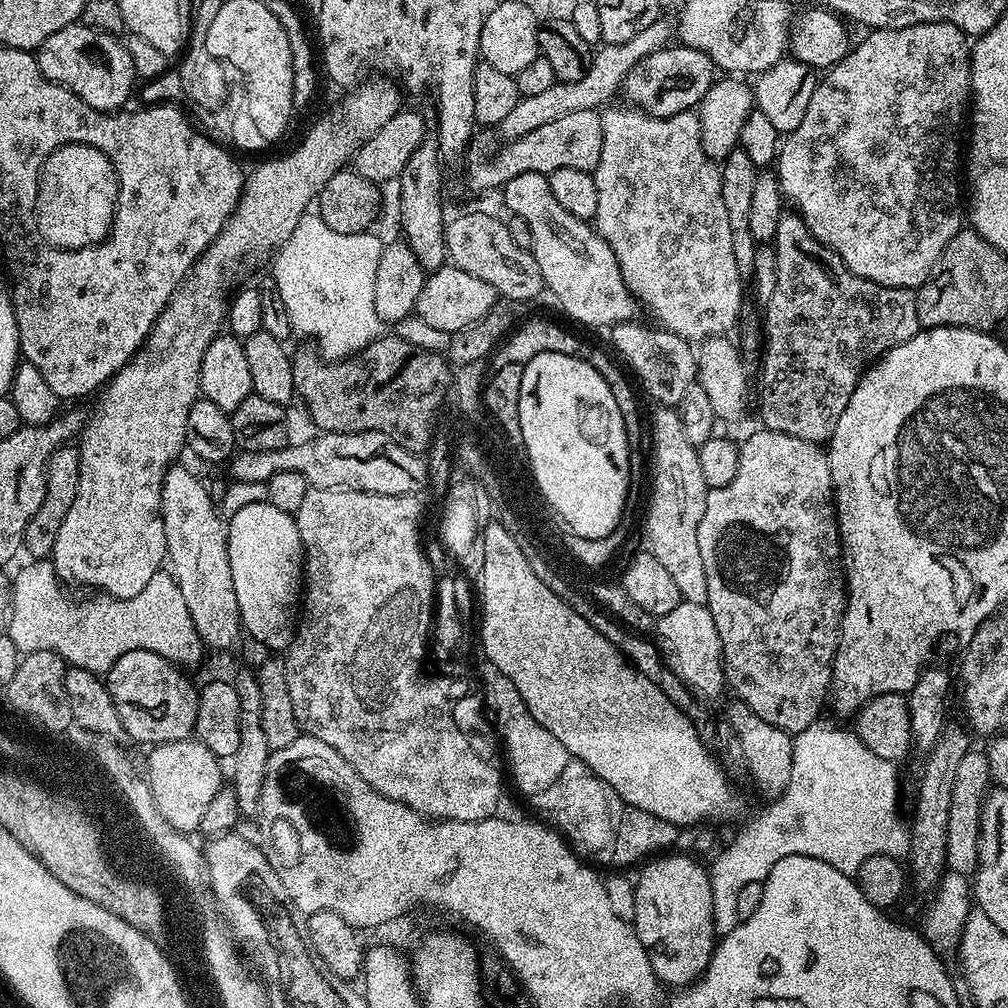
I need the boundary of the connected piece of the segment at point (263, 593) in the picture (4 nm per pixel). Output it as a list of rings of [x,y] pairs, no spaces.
[[[267,502],[251,504],[242,506],[242,510],[227,521],[227,525],[230,578],[234,578],[234,598],[238,598],[243,631],[247,635],[249,632],[262,647],[273,648],[276,654],[283,653],[294,635],[294,621],[302,600],[304,580],[304,543],[293,513],[278,510],[278,506]]]

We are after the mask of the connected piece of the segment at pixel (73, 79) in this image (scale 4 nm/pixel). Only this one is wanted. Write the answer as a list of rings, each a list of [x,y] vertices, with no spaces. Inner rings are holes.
[[[79,22],[70,23],[57,32],[49,31],[46,42],[35,49],[34,55],[45,78],[70,89],[79,100],[100,112],[123,109],[132,92],[132,83],[138,80],[123,39]]]

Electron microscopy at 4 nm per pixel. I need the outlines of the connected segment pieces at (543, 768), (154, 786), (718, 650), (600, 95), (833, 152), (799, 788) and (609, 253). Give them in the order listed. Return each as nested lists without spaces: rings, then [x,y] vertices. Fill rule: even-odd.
[[[496,668],[496,680],[500,680],[500,704],[496,704],[496,713],[491,719],[500,731],[500,736],[504,739],[504,744],[508,747],[508,764],[512,767],[512,780],[516,783],[516,788],[520,792],[525,792],[528,798],[534,798],[542,790],[554,786],[563,772],[569,771],[570,757],[568,751],[536,721],[534,714],[522,702],[522,694],[518,694],[518,689],[514,687],[514,682],[502,674],[502,670]]]
[[[195,738],[157,744],[149,752],[152,753],[148,756],[146,779],[158,810],[174,830],[195,833],[202,822],[202,814],[206,814],[206,806],[210,806],[214,794],[222,787],[221,761]]]
[[[681,600],[674,610],[670,610],[670,614],[655,621],[654,643],[660,650],[667,671],[683,687],[685,684],[689,693],[699,697],[716,696],[720,691],[725,691],[722,642],[719,641],[717,627],[707,604]]]
[[[661,14],[656,21],[650,23],[646,29],[639,31],[634,38],[628,42],[618,42],[617,44],[607,44],[595,49],[596,57],[590,60],[582,78],[578,82],[556,83],[550,86],[550,90],[545,90],[542,94],[533,96],[521,96],[518,106],[502,118],[498,125],[498,132],[504,135],[505,141],[516,140],[522,134],[530,134],[530,130],[538,130],[546,122],[554,122],[554,118],[562,118],[562,114],[570,114],[574,110],[599,109],[607,105],[612,95],[619,93],[624,84],[626,74],[646,58],[646,54],[654,54],[659,48],[665,47],[668,40],[674,36],[674,24],[667,20],[667,15]]]
[[[922,22],[914,26],[906,26],[905,28],[877,28],[867,33],[868,37],[858,43],[849,51],[847,56],[827,69],[823,73],[822,79],[817,83],[814,90],[814,98],[810,98],[810,106],[806,110],[806,115],[802,117],[802,122],[798,126],[798,130],[787,133],[783,137],[778,159],[774,164],[774,171],[780,177],[780,190],[789,205],[793,204],[795,211],[803,218],[804,225],[812,232],[814,239],[831,248],[832,251],[839,254],[842,262],[847,266],[855,276],[866,278],[870,282],[878,282],[882,286],[890,286],[891,288],[911,288],[919,289],[921,284],[928,281],[928,275],[932,273],[932,267],[938,262],[938,258],[942,254],[942,250],[946,250],[946,246],[950,242],[950,238],[954,238],[954,234],[958,234],[962,227],[960,221],[960,184],[962,188],[962,137],[966,132],[966,109],[970,104],[970,93],[972,91],[972,58],[970,55],[970,40],[969,37],[958,26],[954,26],[950,22]]]
[[[819,718],[812,721],[810,726],[797,733],[792,742],[792,765],[790,766],[790,782],[786,786],[783,796],[779,796],[777,800],[771,801],[749,824],[741,823],[739,825],[740,833],[721,850],[716,856],[716,861],[710,864],[710,875],[712,878],[712,897],[714,898],[714,926],[717,933],[723,934],[734,930],[740,925],[738,918],[738,894],[745,888],[750,886],[750,882],[762,882],[770,874],[770,870],[774,870],[774,865],[782,862],[782,858],[790,858],[791,856],[809,856],[810,858],[818,858],[822,862],[826,862],[830,866],[834,866],[834,870],[855,874],[858,866],[862,866],[862,862],[866,862],[868,856],[874,854],[886,854],[887,856],[895,856],[904,858],[911,853],[912,850],[912,834],[909,825],[900,817],[900,776],[896,773],[897,765],[886,758],[878,758],[878,754],[874,754],[865,746],[856,736],[855,731],[844,728],[835,728],[830,721],[825,718]]]
[[[527,172],[518,174],[518,178],[510,178],[502,189],[504,204],[511,215],[518,218],[526,218],[526,226],[530,226],[532,235],[531,252],[534,254],[534,262],[542,269],[545,289],[560,299],[560,304],[576,320],[584,320],[588,316],[588,308],[596,316],[604,312],[611,304],[616,304],[626,295],[624,279],[618,266],[618,258],[614,250],[605,242],[604,237],[596,231],[589,221],[570,214],[570,210],[562,210],[558,198],[554,198],[554,190],[550,190],[550,182],[547,175],[542,172]]]

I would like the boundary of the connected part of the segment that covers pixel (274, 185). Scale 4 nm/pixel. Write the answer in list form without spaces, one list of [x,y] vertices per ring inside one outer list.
[[[369,78],[347,94],[341,95],[344,97],[341,98],[340,105],[329,116],[322,117],[305,134],[304,141],[293,152],[276,156],[273,160],[264,160],[253,172],[247,173],[240,201],[236,203],[232,217],[228,219],[218,238],[214,238],[209,248],[198,257],[196,265],[180,283],[179,290],[170,298],[162,314],[158,314],[142,351],[104,385],[99,393],[100,405],[92,417],[87,417],[78,437],[78,494],[74,494],[74,502],[70,510],[66,510],[66,518],[62,518],[62,526],[58,530],[58,538],[50,557],[61,581],[76,579],[80,584],[96,588],[92,590],[125,600],[134,598],[134,594],[138,594],[142,586],[146,586],[146,582],[150,582],[150,578],[161,571],[168,555],[166,530],[162,526],[160,513],[162,482],[165,471],[172,467],[186,447],[190,406],[194,406],[201,395],[202,358],[212,339],[221,335],[225,327],[230,293],[233,291],[232,283],[239,278],[240,271],[247,264],[260,264],[264,259],[267,261],[286,242],[286,238],[294,234],[294,226],[298,226],[304,213],[309,211],[311,204],[308,203],[311,200],[313,203],[319,197],[322,186],[326,186],[326,182],[330,182],[334,174],[345,171],[347,164],[344,163],[347,160],[349,163],[356,151],[371,136],[378,134],[378,130],[382,130],[382,126],[386,126],[386,122],[390,122],[396,112],[401,111],[401,89],[389,80]]]

